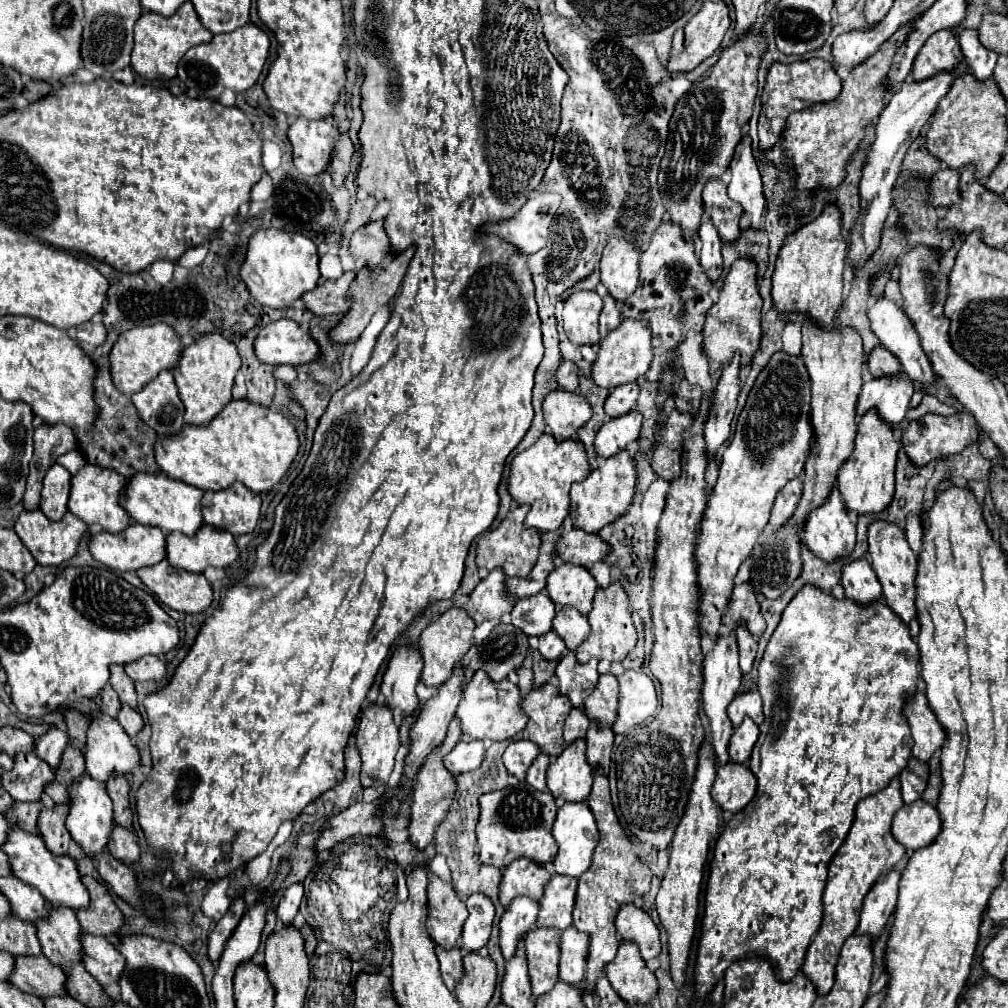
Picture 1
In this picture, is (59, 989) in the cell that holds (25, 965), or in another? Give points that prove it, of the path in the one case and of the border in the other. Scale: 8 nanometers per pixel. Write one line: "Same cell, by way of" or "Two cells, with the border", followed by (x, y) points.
Same cell, by way of (27, 962)

